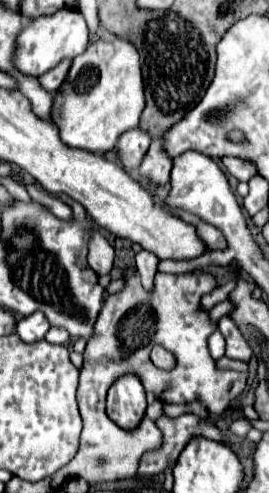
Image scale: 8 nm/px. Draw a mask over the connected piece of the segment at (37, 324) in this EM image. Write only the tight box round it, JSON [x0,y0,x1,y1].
[16,311,50,343]

